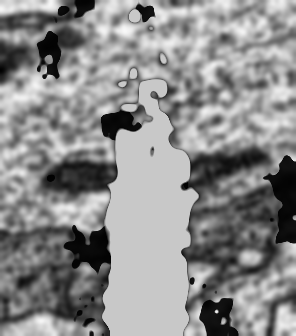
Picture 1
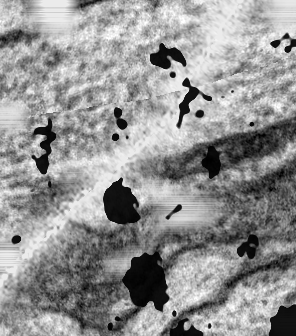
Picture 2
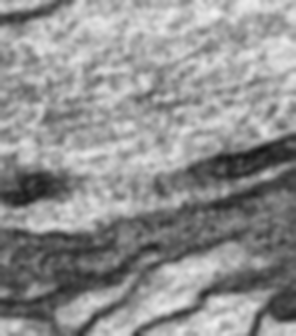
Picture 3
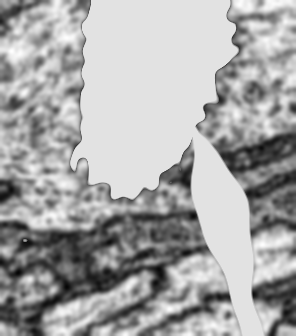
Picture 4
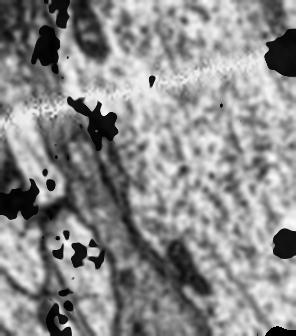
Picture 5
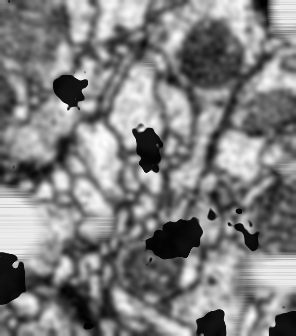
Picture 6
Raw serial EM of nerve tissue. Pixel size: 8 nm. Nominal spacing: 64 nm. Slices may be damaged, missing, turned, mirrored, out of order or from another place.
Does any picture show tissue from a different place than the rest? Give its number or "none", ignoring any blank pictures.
6

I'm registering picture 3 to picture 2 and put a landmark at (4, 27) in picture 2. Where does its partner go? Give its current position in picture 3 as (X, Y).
(39, 1)

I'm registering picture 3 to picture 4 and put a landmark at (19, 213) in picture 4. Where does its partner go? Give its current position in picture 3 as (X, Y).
(17, 218)

